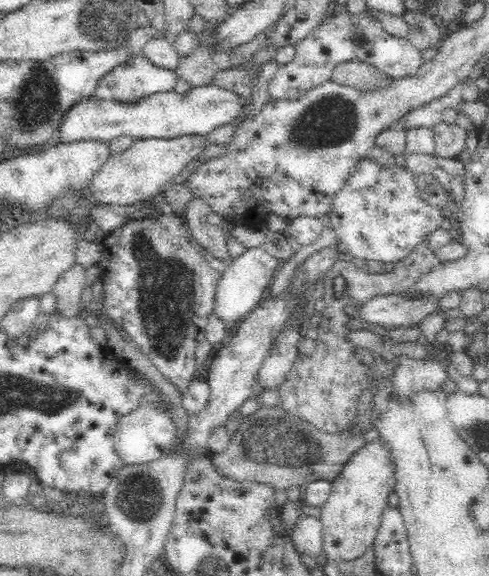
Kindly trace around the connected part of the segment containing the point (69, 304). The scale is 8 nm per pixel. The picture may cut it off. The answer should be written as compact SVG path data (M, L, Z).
M75 265L69 273L60 277L52 289L52 298L54 299L52 314L59 317L83 315L80 308L80 297L84 283L84 275L80 265Z

